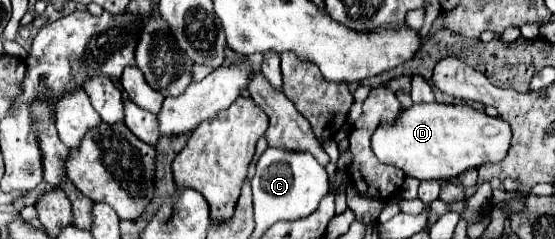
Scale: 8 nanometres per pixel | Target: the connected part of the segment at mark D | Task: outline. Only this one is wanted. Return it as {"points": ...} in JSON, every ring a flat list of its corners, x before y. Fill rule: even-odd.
{"points":[[424,103,404,109,394,125,380,125,372,135,374,155,388,165,400,167,414,179,454,179,484,163,498,163,506,157,512,141,510,125,468,105]]}

